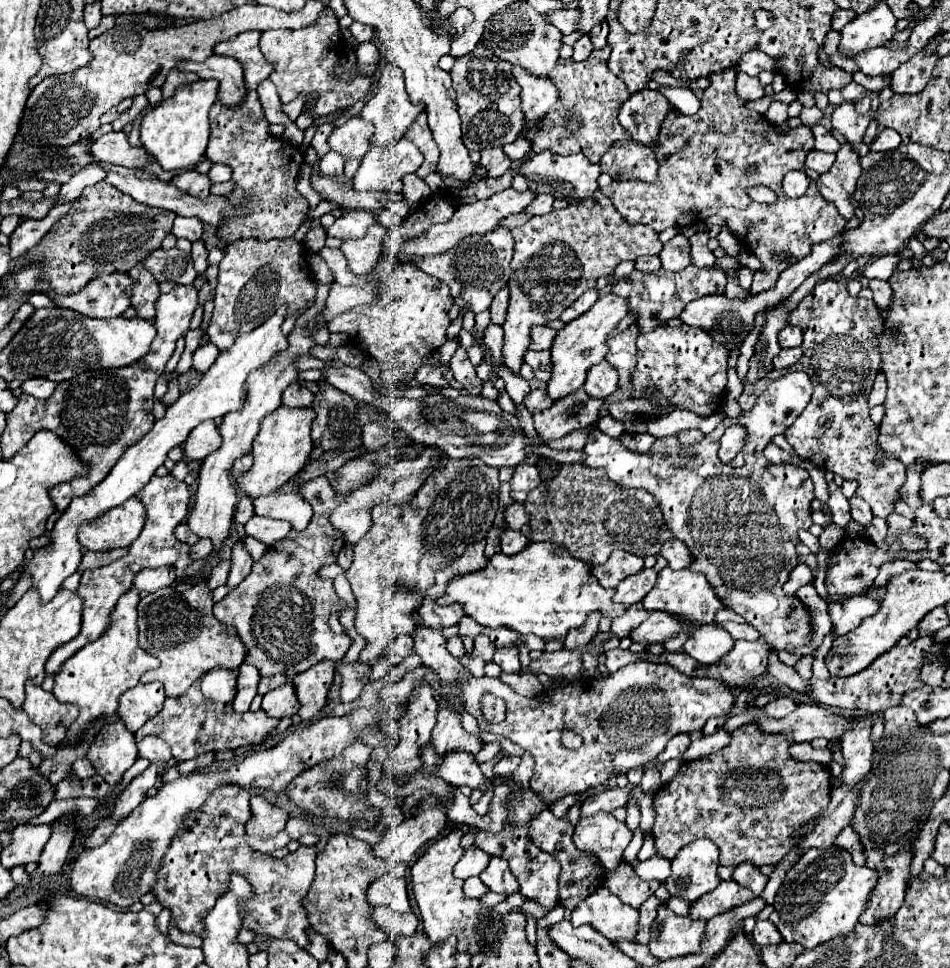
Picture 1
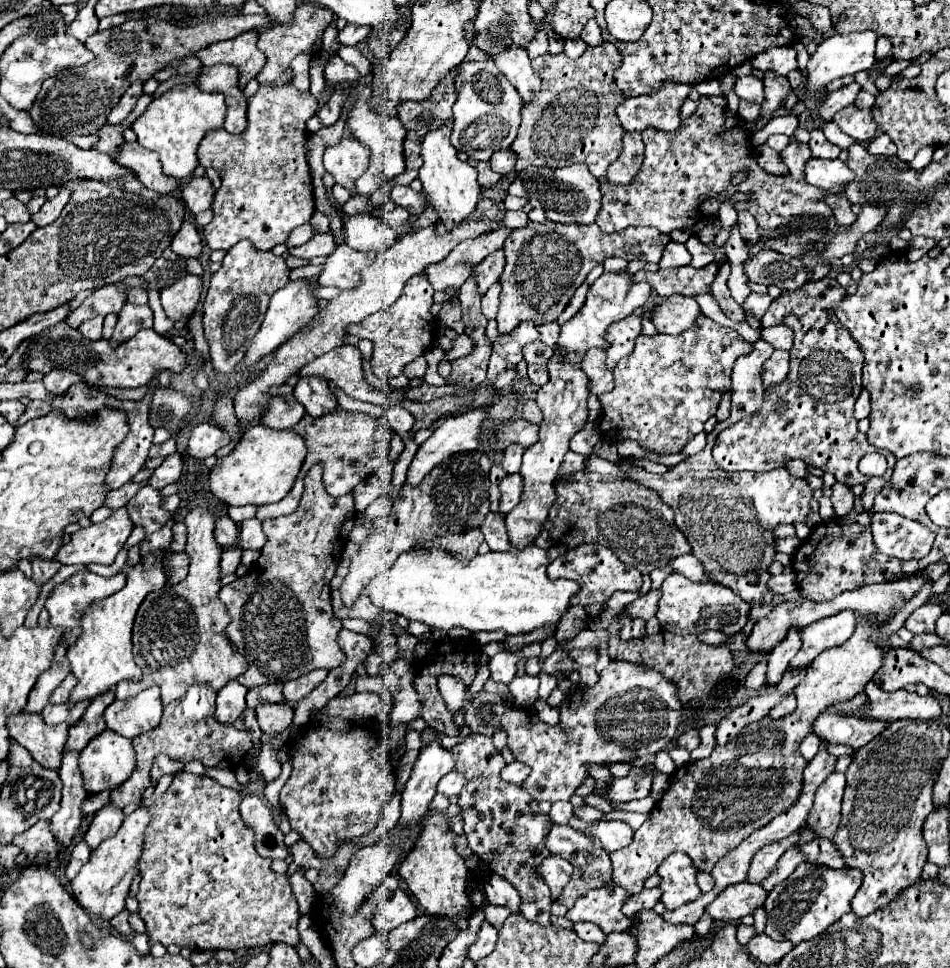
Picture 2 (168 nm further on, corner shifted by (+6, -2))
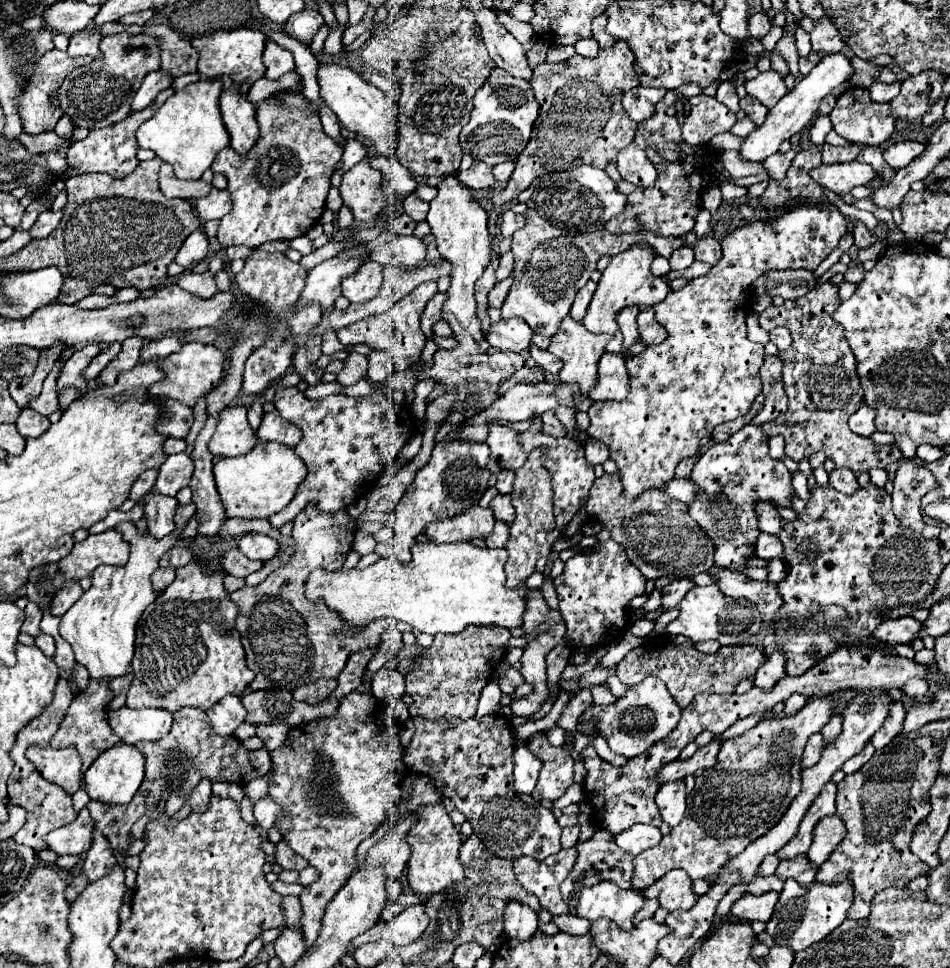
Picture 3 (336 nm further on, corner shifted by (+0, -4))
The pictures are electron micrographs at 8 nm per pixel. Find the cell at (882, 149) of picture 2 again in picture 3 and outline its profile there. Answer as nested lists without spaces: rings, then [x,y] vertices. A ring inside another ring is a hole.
[[[892,142],[892,144],[886,144],[884,146],[884,160],[888,162],[888,166],[892,168],[904,168],[908,166],[920,152],[924,150],[924,144],[920,142]]]

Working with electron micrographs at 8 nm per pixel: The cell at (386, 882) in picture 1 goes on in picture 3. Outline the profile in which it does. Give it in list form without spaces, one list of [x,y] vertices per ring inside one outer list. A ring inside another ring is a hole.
[[[424,904],[408,906],[398,916],[394,916],[394,920],[388,922],[382,938],[386,938],[392,944],[398,944],[398,946],[410,944],[412,940],[420,938],[420,934],[424,932],[426,926],[428,926],[428,916],[424,912]]]

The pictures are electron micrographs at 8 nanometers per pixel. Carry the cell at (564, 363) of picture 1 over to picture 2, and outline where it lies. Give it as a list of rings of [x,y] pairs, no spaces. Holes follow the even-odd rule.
[[[628,270],[624,272],[604,272],[594,284],[590,284],[588,290],[588,298],[584,302],[584,306],[580,308],[580,312],[570,318],[562,328],[560,328],[560,338],[556,342],[556,348],[564,354],[566,360],[570,362],[582,362],[582,356],[590,350],[590,348],[604,348],[610,346],[606,342],[606,330],[612,322],[618,322],[626,316],[630,316],[638,306],[644,306],[652,294],[650,284],[646,282],[630,282],[632,274]]]

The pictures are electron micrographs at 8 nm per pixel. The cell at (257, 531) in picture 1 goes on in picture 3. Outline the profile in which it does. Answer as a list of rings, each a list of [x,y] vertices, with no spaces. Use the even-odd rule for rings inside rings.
[[[250,532],[250,534],[244,534],[238,542],[240,550],[252,558],[252,560],[270,560],[276,556],[278,552],[278,542],[266,534],[256,534],[256,532]]]

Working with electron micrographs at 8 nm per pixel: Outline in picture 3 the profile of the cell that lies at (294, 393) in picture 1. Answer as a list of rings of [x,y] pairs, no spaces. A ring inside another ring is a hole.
[[[276,410],[274,412],[266,412],[264,418],[262,418],[262,424],[258,428],[258,438],[262,440],[274,440],[274,442],[280,442],[280,444],[286,444],[290,448],[294,448],[300,438],[302,438],[302,432],[300,428],[296,428],[294,424],[286,422]]]

